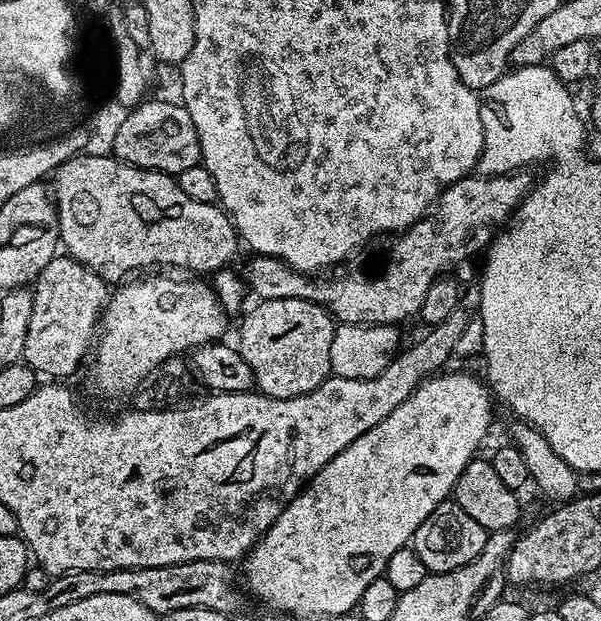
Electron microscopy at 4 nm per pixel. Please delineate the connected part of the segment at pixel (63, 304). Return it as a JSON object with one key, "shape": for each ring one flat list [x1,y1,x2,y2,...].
{"shape":[[57,255,52,258,46,267,36,277,32,298,34,311,30,311,30,327,26,330,26,347,23,360,29,367,36,370,37,374,48,379,68,379,72,372,80,365,84,356,89,356,94,345,94,338,98,333,98,326,110,296,109,286,100,278,93,269,88,269,80,261,67,255]]}

